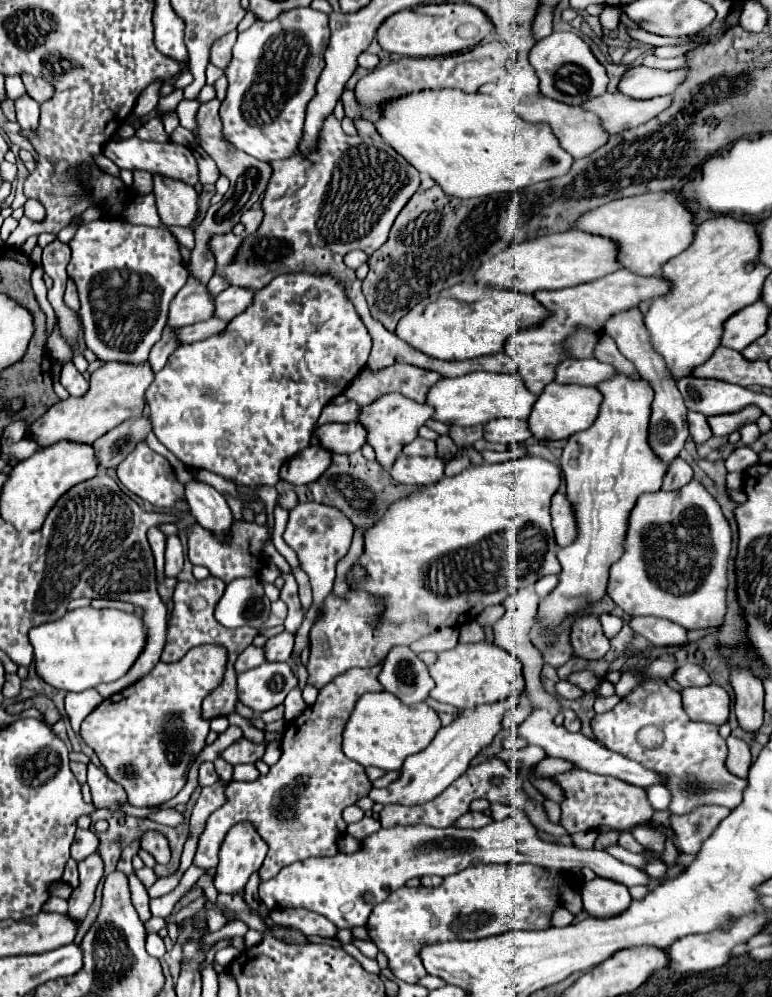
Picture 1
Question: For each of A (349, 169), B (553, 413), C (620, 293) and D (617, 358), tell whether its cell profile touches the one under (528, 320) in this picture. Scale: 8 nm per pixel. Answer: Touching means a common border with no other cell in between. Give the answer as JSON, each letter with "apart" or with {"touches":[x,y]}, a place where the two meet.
{"A":{"touches":[417,349]},"B":"apart","C":{"touches":[534,325]},"D":"apart"}

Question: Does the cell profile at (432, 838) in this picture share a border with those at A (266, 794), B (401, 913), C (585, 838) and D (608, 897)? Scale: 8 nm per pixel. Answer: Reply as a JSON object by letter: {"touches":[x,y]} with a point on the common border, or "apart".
{"A":{"touches":[306,858]},"B":{"touches":[496,863]},"C":{"touches":[582,848]},"D":{"touches":[613,879]}}

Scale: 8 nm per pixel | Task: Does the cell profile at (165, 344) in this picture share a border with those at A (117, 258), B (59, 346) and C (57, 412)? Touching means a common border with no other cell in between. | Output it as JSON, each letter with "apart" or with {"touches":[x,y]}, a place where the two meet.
{"A":{"touches":[155,343]},"B":"apart","C":{"touches":[149,366]}}

